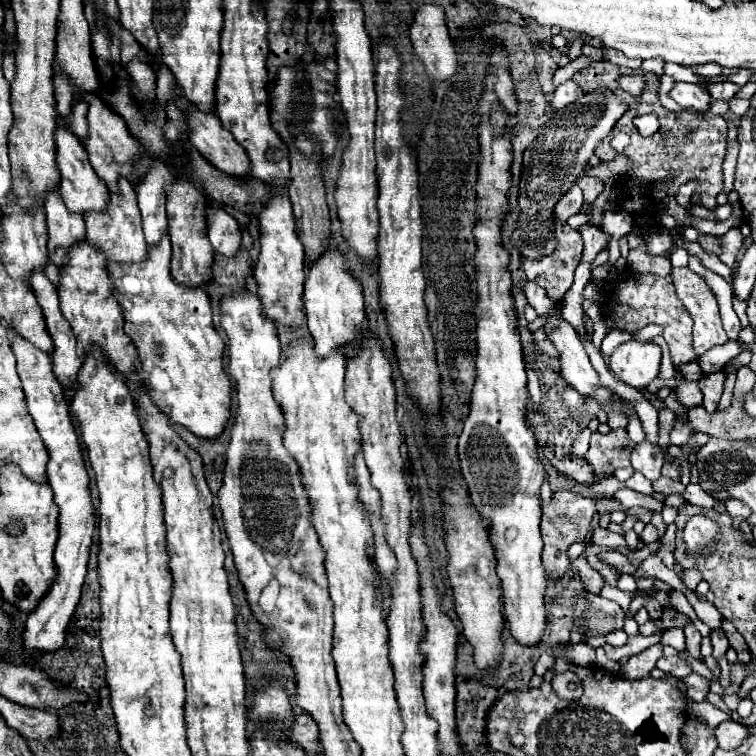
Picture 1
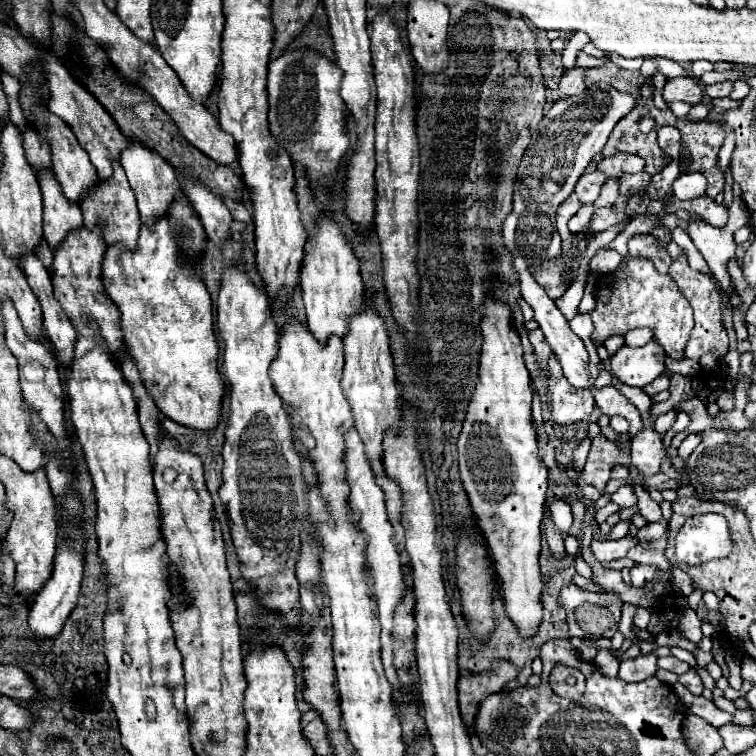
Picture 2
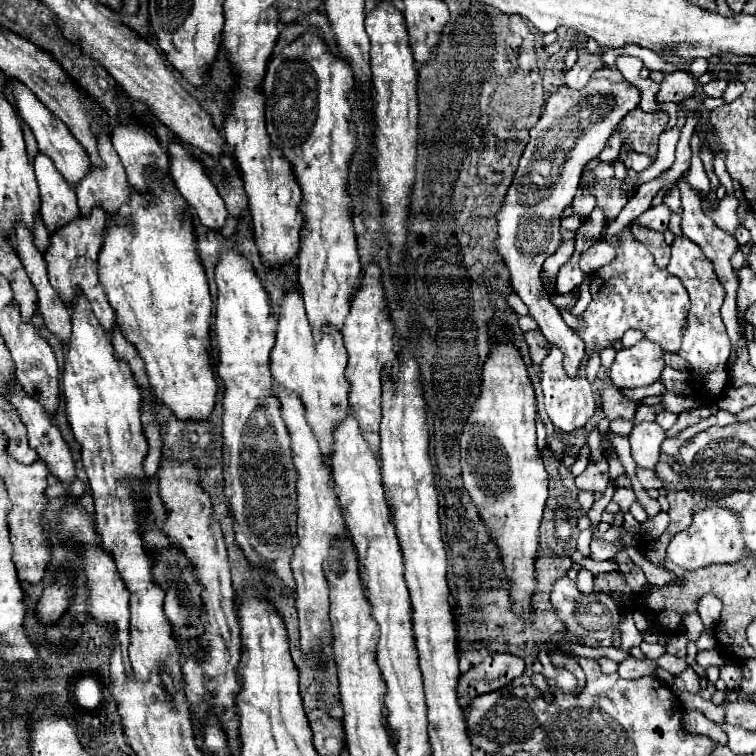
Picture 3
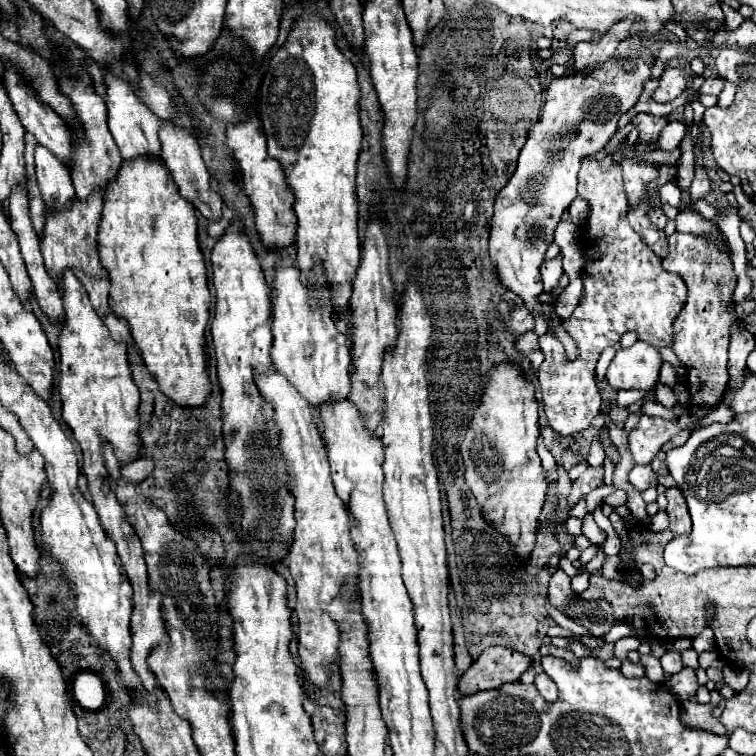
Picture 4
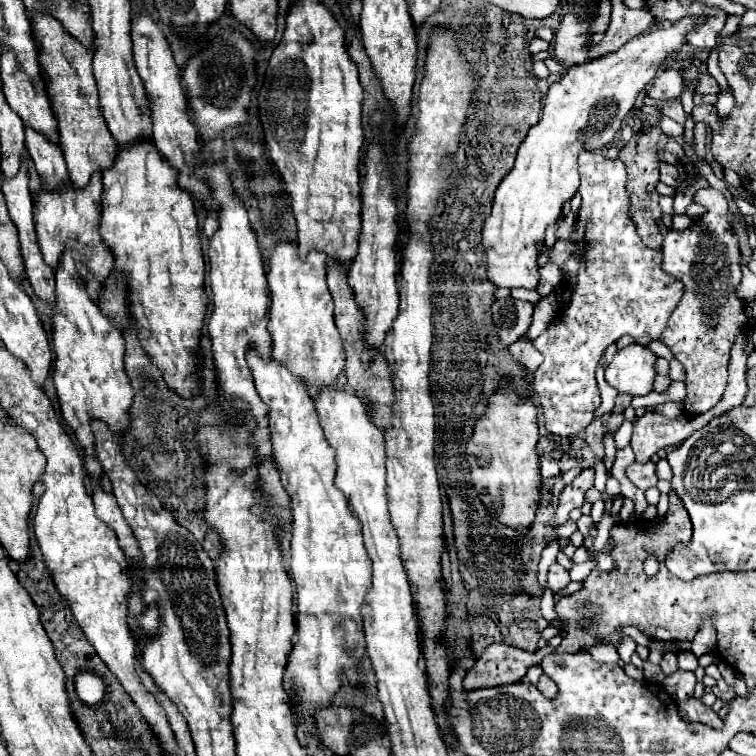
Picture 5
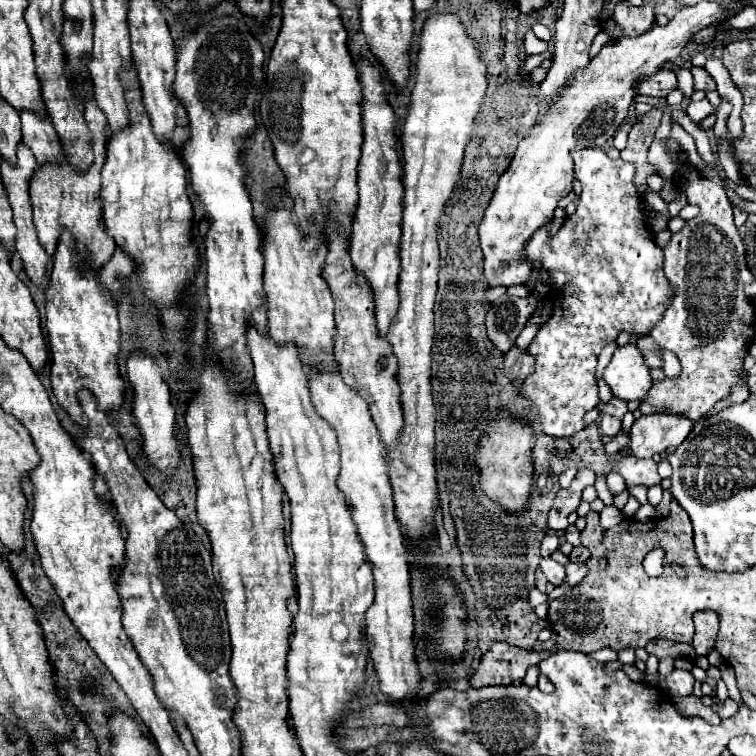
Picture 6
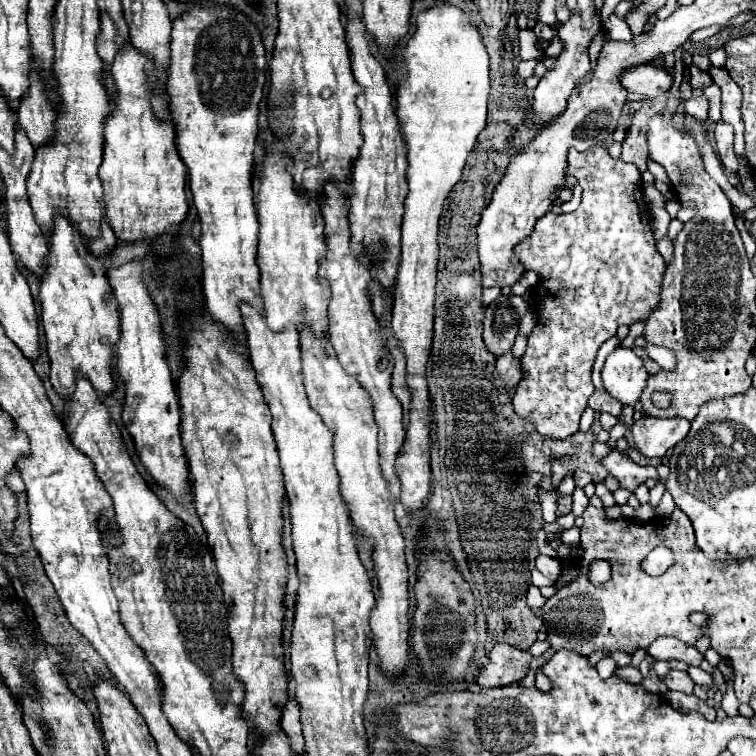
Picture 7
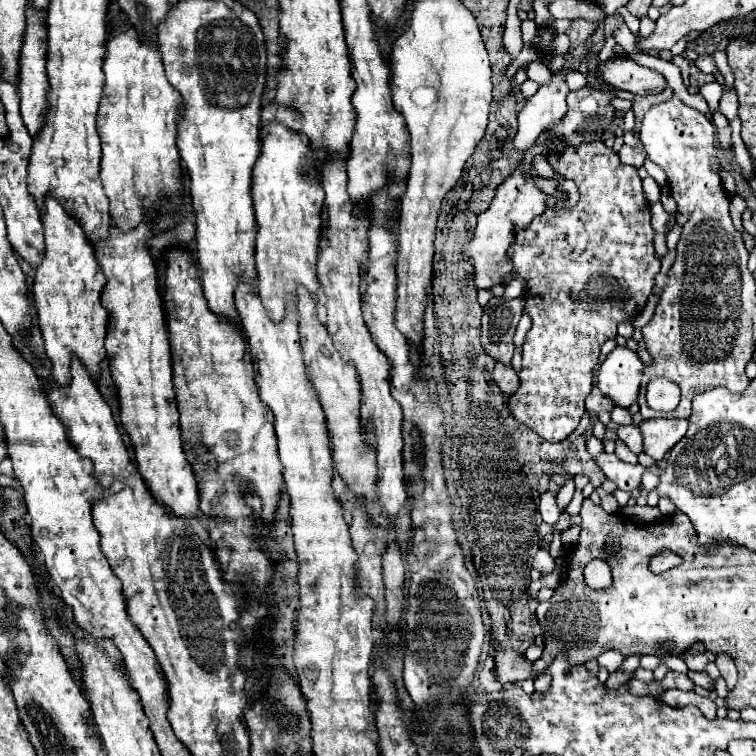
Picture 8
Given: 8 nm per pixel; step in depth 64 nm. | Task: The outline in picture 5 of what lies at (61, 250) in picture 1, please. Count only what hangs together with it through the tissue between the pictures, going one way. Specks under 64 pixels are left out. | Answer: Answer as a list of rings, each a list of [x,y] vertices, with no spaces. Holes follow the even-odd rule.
[[[26,124],[26,150],[34,160],[38,174],[48,182],[48,186],[60,186],[68,180],[68,170],[60,146]]]

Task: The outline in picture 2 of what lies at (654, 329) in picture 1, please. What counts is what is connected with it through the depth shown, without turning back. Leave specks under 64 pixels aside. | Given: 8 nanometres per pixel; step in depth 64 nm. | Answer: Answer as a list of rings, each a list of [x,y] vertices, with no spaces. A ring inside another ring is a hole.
[[[642,328],[642,330],[630,330],[628,334],[624,334],[624,340],[628,346],[640,346],[640,344],[646,344],[652,340],[652,332],[648,328]]]

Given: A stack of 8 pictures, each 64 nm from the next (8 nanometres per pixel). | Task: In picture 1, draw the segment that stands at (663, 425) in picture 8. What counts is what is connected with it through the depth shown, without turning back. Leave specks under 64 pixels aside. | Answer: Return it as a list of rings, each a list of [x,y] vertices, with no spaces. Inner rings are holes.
[[[648,438],[634,446],[632,450],[632,468],[644,474],[648,480],[660,478],[660,470],[664,466],[664,452],[658,444],[652,444]]]

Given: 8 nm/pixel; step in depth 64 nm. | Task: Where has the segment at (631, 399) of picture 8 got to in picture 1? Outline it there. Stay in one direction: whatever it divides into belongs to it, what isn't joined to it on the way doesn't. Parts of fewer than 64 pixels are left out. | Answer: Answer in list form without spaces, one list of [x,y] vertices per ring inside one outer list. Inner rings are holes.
[[[630,340],[614,350],[608,366],[616,378],[626,382],[628,386],[642,390],[658,376],[660,358],[662,350],[658,344],[640,344],[636,340]]]

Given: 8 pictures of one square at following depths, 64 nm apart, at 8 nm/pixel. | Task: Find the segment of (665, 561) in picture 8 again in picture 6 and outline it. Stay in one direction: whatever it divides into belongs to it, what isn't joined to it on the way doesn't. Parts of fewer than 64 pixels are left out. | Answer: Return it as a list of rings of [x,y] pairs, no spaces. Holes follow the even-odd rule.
[[[660,548],[650,551],[643,560],[645,572],[651,577],[661,575],[664,570],[664,557],[665,553]]]

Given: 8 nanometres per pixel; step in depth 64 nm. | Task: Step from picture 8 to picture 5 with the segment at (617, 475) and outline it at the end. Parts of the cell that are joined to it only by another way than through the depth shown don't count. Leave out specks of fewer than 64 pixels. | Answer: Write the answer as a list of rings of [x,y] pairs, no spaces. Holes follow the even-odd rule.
[[[632,462],[626,468],[626,476],[630,478],[630,482],[640,488],[640,490],[648,490],[652,486],[658,484],[658,476],[656,476],[656,464],[650,462]]]

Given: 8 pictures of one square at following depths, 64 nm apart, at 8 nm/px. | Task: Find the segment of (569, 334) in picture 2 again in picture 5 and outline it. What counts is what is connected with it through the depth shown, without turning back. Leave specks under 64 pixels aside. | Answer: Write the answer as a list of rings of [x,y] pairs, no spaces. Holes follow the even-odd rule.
[[[680,18],[668,30],[654,30],[650,34],[630,38],[620,50],[612,54],[604,54],[604,58],[594,58],[590,62],[584,62],[582,66],[572,66],[568,74],[564,74],[548,88],[540,122],[528,130],[528,136],[520,144],[514,168],[510,170],[510,174],[506,174],[506,178],[496,188],[492,212],[482,226],[482,244],[488,256],[488,280],[496,288],[512,288],[512,286],[530,288],[530,290],[536,288],[538,284],[536,244],[544,242],[546,226],[556,222],[564,202],[570,200],[578,190],[578,164],[576,164],[578,154],[582,150],[602,148],[614,140],[616,132],[622,128],[622,122],[626,120],[626,114],[632,110],[640,90],[644,90],[650,84],[650,80],[658,74],[658,68],[666,58],[672,58],[680,52],[686,34],[702,22],[704,18],[696,18],[696,20]]]

